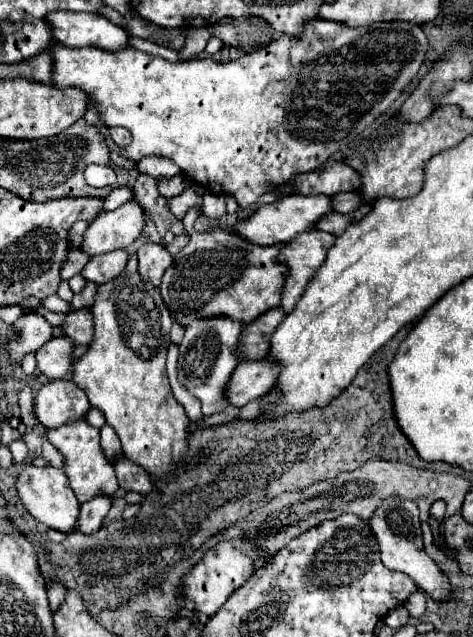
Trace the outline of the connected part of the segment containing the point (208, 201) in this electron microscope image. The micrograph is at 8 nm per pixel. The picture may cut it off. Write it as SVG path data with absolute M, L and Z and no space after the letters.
M205 192L203 196L203 214L209 220L219 220L225 214L225 198L219 194Z

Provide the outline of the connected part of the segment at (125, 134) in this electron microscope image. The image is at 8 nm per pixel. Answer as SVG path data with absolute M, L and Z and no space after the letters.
M111 128L109 136L119 148L125 148L125 146L131 144L131 132L127 128Z

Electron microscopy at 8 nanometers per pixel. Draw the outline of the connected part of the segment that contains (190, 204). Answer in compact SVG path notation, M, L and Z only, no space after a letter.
M187 188L187 190L183 190L177 198L173 198L173 200L169 202L169 208L171 208L171 212L175 214L175 218L183 220L185 214L187 214L191 208L201 210L201 196L197 196L191 188Z

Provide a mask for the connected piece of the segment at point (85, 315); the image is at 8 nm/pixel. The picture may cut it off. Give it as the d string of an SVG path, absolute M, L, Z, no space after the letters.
M81 308L67 314L67 320L63 322L65 334L77 344L89 344L93 340L93 316L89 308Z

